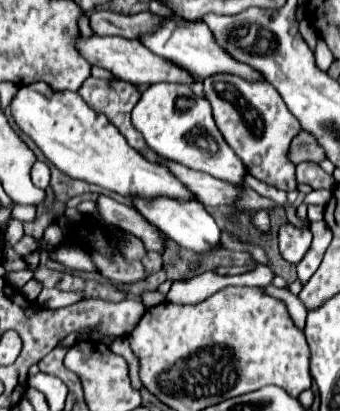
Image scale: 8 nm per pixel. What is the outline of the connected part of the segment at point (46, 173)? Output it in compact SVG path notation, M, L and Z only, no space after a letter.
M36 162L34 164L34 168L32 168L32 182L38 188L42 188L42 190L50 184L50 168L44 162Z

